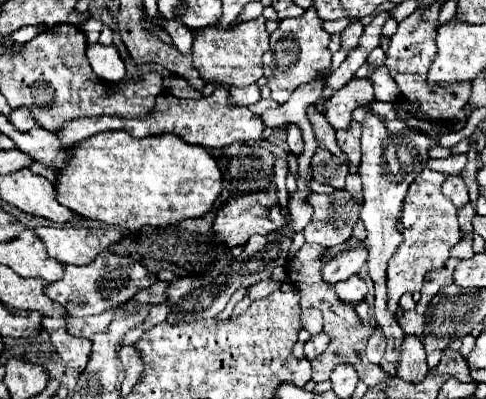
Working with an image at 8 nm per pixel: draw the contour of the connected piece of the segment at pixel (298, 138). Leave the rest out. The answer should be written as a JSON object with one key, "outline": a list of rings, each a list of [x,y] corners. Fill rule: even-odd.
{"outline":[[[288,125],[288,147],[294,155],[300,155],[304,149],[304,141],[302,141],[302,131],[298,125]]]}

